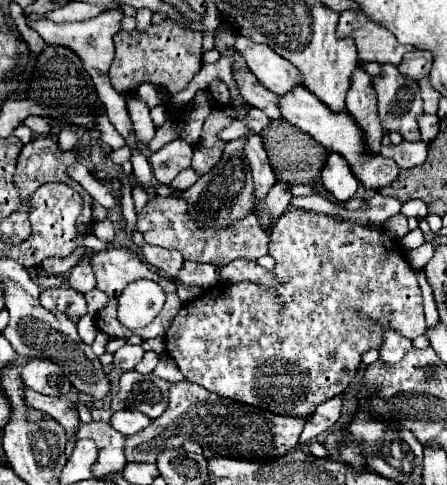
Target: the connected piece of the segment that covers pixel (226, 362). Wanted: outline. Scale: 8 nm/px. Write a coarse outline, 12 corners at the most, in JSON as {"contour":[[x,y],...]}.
{"contour":[[292,208],[254,282],[186,302],[188,382],[310,416],[426,332],[386,230]]}

